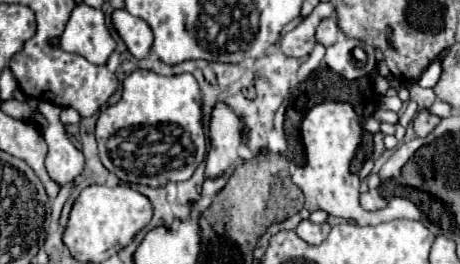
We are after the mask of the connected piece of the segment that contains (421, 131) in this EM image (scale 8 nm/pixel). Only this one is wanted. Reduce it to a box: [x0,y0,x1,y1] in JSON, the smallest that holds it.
[413,111,439,137]

